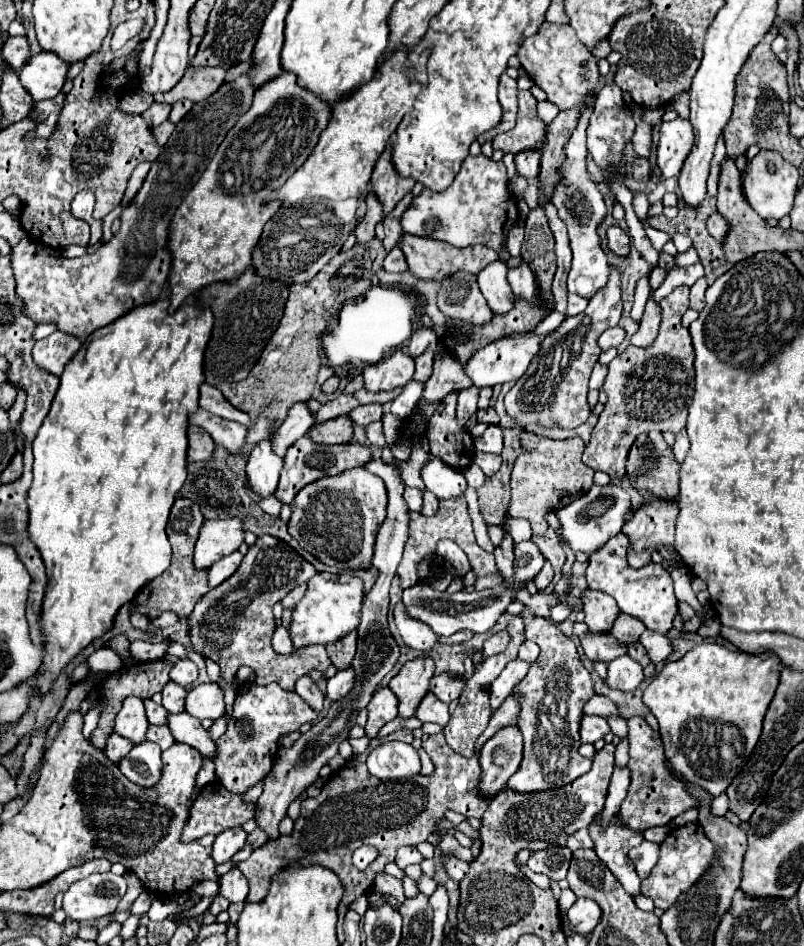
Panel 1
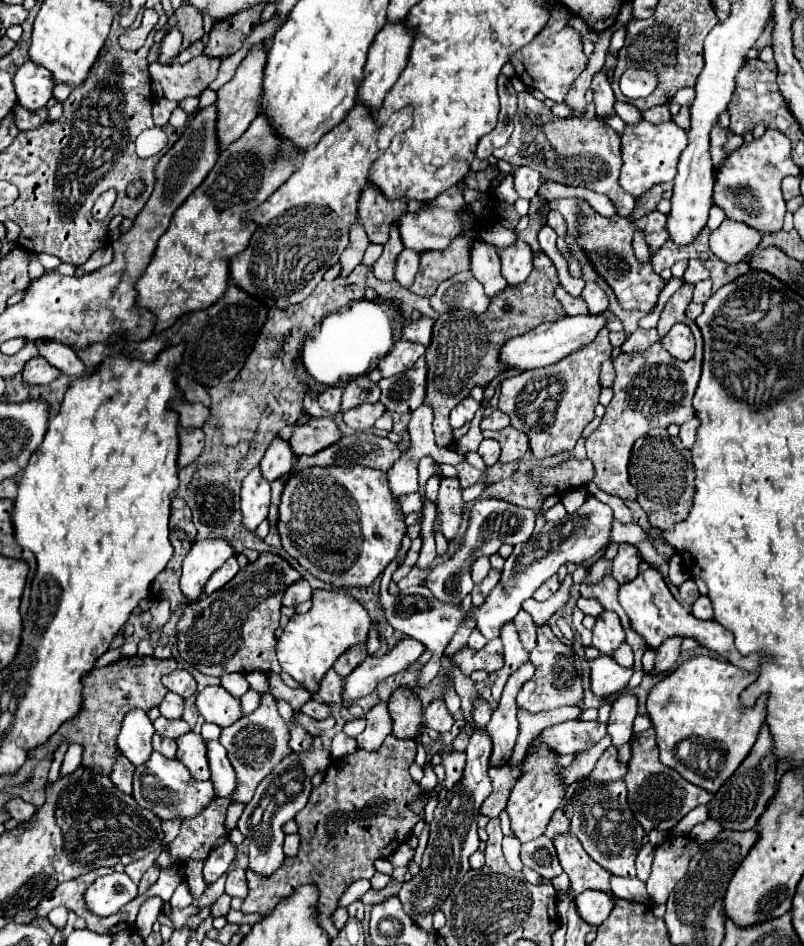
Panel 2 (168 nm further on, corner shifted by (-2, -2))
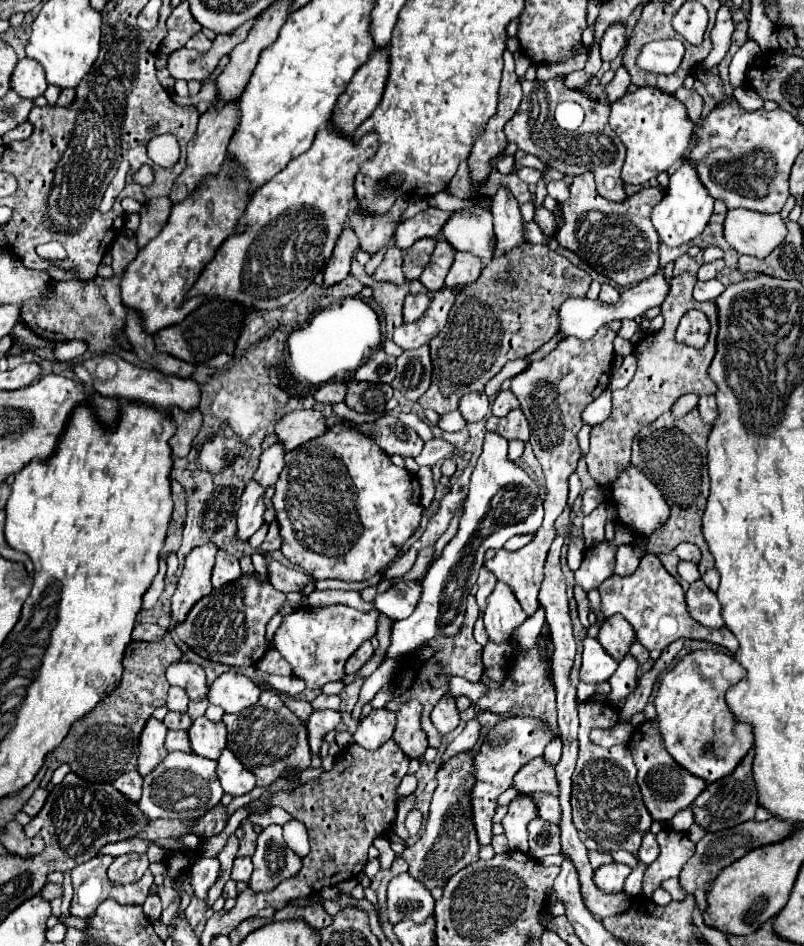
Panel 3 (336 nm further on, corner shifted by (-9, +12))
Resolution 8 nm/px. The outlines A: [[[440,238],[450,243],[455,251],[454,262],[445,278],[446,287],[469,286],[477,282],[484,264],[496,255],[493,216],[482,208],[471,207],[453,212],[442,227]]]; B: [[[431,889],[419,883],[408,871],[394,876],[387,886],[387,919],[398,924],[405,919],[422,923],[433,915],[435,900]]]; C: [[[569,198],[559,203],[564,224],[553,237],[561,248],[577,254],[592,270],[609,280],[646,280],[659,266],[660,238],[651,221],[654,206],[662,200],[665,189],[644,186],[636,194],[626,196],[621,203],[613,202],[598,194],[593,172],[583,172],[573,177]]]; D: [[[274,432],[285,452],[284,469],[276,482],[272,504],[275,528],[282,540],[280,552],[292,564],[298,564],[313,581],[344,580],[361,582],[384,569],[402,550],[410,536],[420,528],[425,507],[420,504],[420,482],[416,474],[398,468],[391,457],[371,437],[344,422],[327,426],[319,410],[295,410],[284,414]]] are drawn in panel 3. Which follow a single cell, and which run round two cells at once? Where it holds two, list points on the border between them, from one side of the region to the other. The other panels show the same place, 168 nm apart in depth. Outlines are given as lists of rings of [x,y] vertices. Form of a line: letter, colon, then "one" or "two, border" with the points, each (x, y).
A: two, border (455, 251), (469, 251), (485, 262)
B: one
C: one
D: two, border (327, 426), (320, 435), (285, 452)

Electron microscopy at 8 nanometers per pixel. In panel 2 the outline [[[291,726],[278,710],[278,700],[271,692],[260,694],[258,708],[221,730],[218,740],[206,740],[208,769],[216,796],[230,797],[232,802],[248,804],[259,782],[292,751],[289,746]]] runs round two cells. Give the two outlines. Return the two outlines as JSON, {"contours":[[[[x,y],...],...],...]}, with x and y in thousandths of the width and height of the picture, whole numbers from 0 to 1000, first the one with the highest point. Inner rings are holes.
{"contours":[[[[332,730],[323,734],[323,743],[318,751],[275,772],[271,783],[282,792],[282,799],[294,819],[294,834],[286,841],[289,848],[308,850],[317,840],[322,827],[361,797],[361,771],[362,767],[346,751],[346,740]]],[[[270,781],[256,782],[259,813],[269,841],[286,842],[294,834],[294,819],[282,792]]]]}

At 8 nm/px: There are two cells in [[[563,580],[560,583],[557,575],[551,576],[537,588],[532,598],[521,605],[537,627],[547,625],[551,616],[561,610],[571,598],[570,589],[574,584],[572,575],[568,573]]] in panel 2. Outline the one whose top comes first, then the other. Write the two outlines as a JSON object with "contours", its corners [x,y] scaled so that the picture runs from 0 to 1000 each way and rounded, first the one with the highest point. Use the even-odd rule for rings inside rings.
{"contours":[[[[706,606],[700,613],[697,616],[695,624],[685,632],[669,636],[662,631],[653,634],[648,640],[649,644],[663,653],[663,658],[668,663],[680,661],[685,651],[698,645],[710,632],[709,623],[714,617],[711,608]]],[[[688,608],[685,611],[680,612],[680,614],[675,615],[675,617],[668,622],[667,626],[663,627],[664,634],[673,636],[685,632],[697,622],[695,614],[694,609]]]]}

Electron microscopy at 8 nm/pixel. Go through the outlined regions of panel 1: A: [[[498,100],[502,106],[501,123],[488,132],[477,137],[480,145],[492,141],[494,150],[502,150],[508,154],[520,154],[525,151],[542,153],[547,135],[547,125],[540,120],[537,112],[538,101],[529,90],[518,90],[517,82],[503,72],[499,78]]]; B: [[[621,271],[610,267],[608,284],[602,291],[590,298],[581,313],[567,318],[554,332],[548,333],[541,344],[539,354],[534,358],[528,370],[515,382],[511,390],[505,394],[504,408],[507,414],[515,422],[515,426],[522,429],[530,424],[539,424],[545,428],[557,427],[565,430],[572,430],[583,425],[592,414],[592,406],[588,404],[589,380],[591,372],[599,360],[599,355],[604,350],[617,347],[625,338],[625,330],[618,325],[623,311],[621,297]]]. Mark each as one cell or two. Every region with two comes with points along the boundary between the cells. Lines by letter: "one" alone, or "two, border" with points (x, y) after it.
A: two, border (518, 90), (515, 125), (507, 131), (500, 132), (491, 140)
B: two, border (618, 325), (609, 327), (597, 339), (597, 344), (602, 350)

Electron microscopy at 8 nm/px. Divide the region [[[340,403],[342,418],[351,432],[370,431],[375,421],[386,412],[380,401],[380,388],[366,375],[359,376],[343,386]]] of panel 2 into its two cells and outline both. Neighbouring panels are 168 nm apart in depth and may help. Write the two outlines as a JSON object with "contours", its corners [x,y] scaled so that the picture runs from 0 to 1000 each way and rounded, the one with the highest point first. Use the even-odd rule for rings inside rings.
{"contours":[[[[455,396],[447,397],[427,408],[428,413],[423,426],[423,434],[430,436],[450,427],[473,425],[473,410]]],[[[474,424],[466,427],[455,426],[425,436],[425,442],[437,457],[460,456],[478,436],[480,430]]]]}

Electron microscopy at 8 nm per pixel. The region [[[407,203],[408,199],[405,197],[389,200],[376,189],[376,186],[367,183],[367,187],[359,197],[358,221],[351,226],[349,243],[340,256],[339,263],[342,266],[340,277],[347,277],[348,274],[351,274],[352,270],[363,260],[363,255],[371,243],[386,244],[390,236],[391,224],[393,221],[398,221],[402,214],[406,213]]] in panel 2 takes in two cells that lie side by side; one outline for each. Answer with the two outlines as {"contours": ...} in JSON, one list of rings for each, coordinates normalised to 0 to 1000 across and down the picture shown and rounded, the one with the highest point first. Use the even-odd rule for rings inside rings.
{"contours":[[[[456,193],[447,208],[445,234],[453,238],[458,255],[479,259],[485,249],[485,239],[505,225],[507,210],[484,211],[468,197]]],[[[444,234],[437,239],[434,257],[429,265],[424,267],[422,278],[425,281],[423,293],[432,293],[438,285],[451,275],[456,261],[461,258],[456,246],[453,246],[453,238]]]]}

